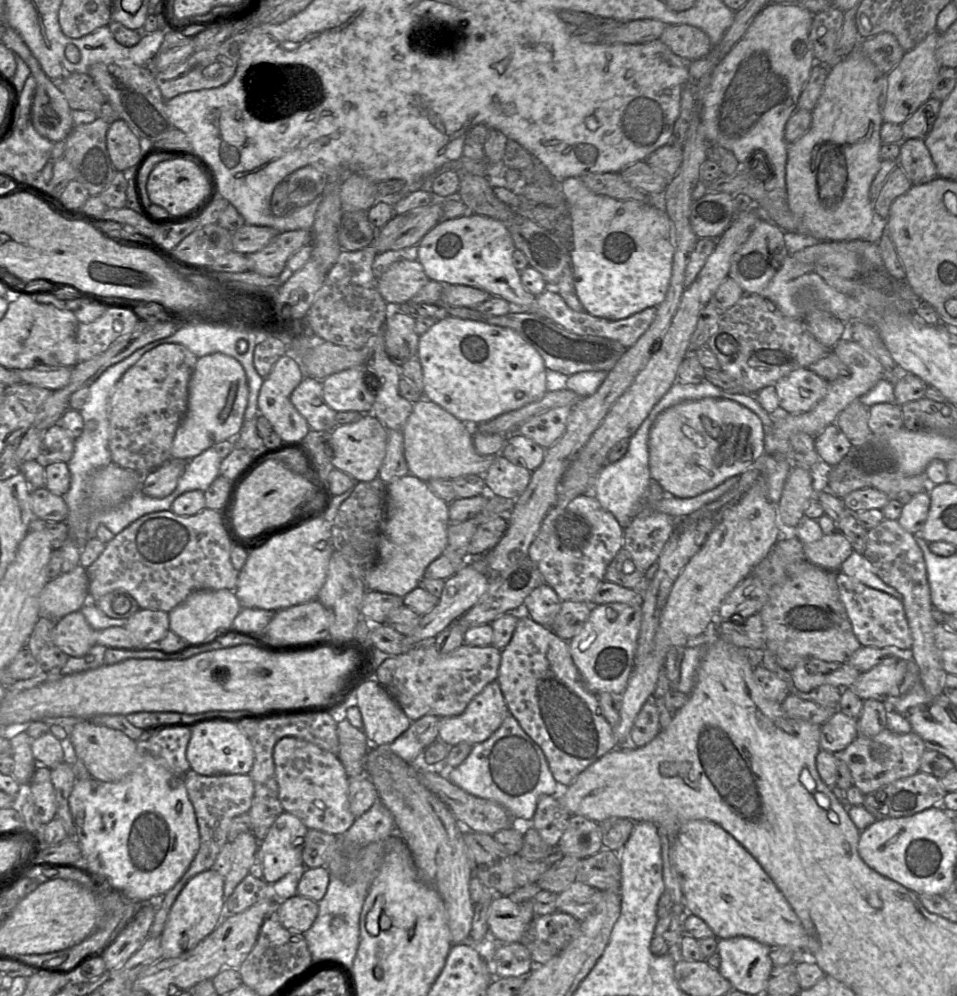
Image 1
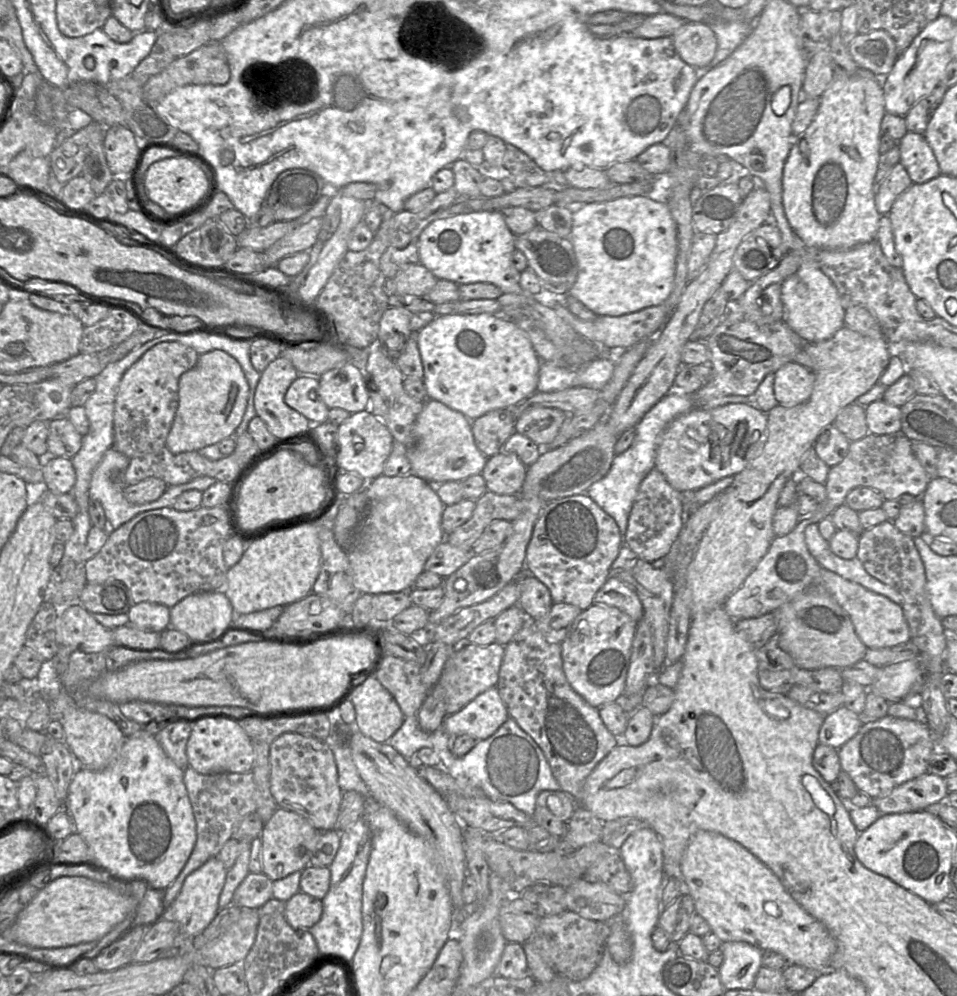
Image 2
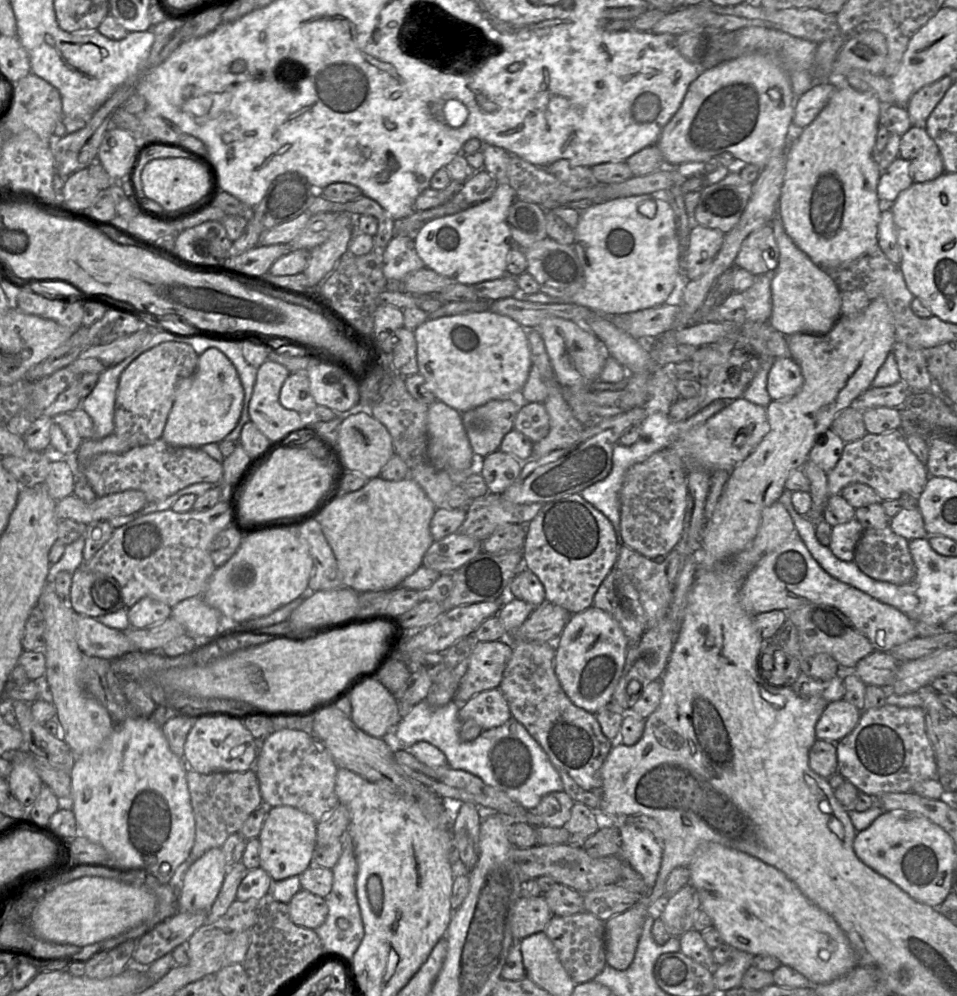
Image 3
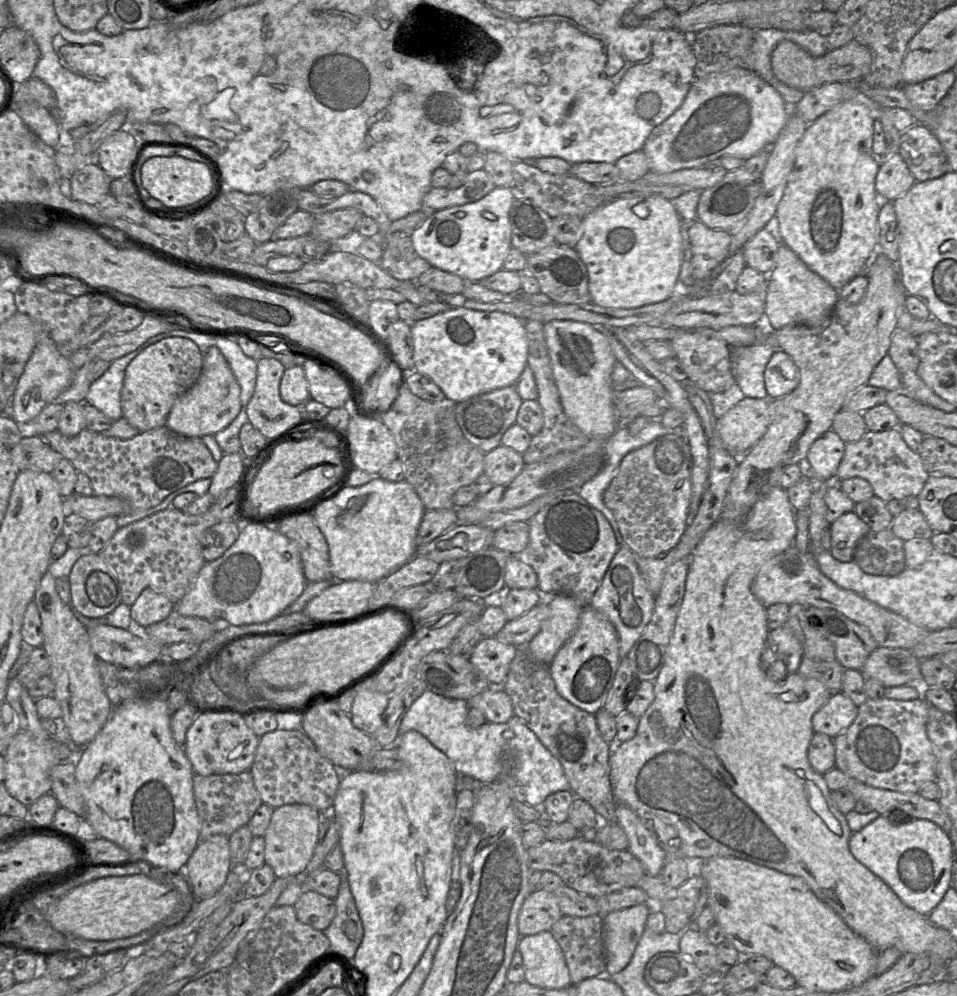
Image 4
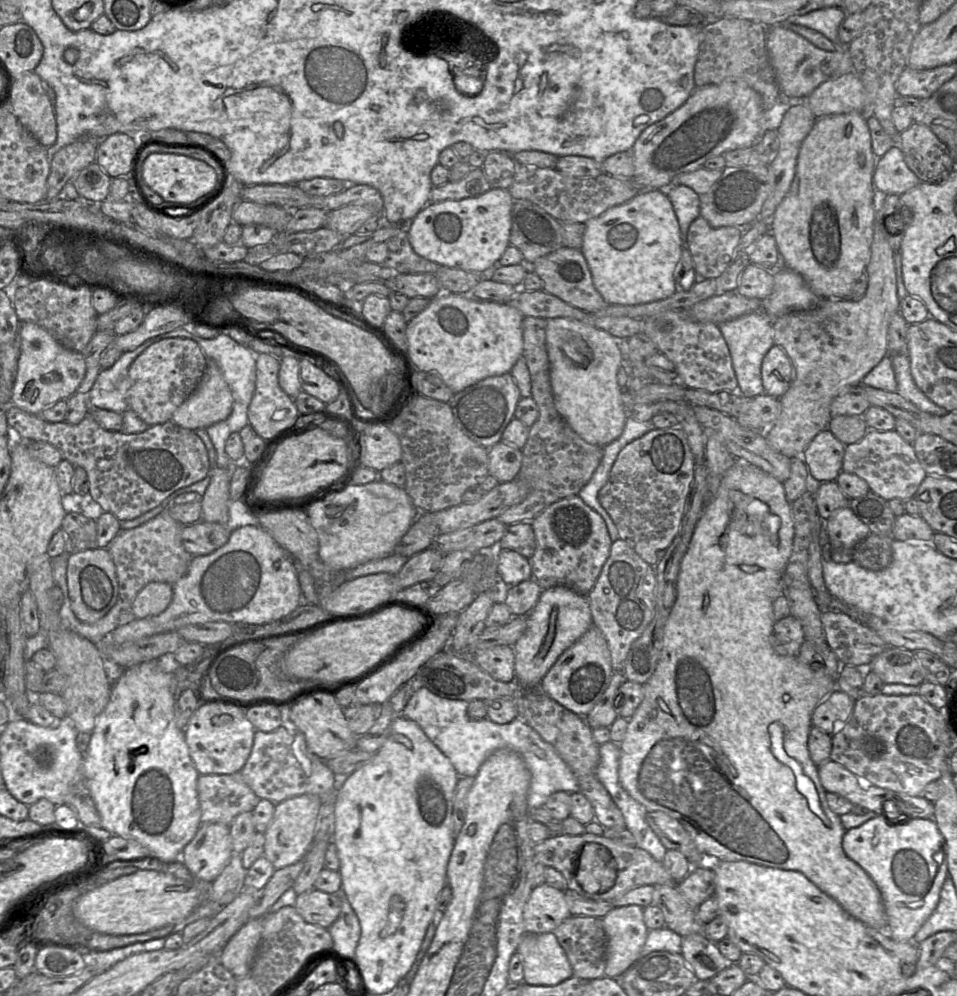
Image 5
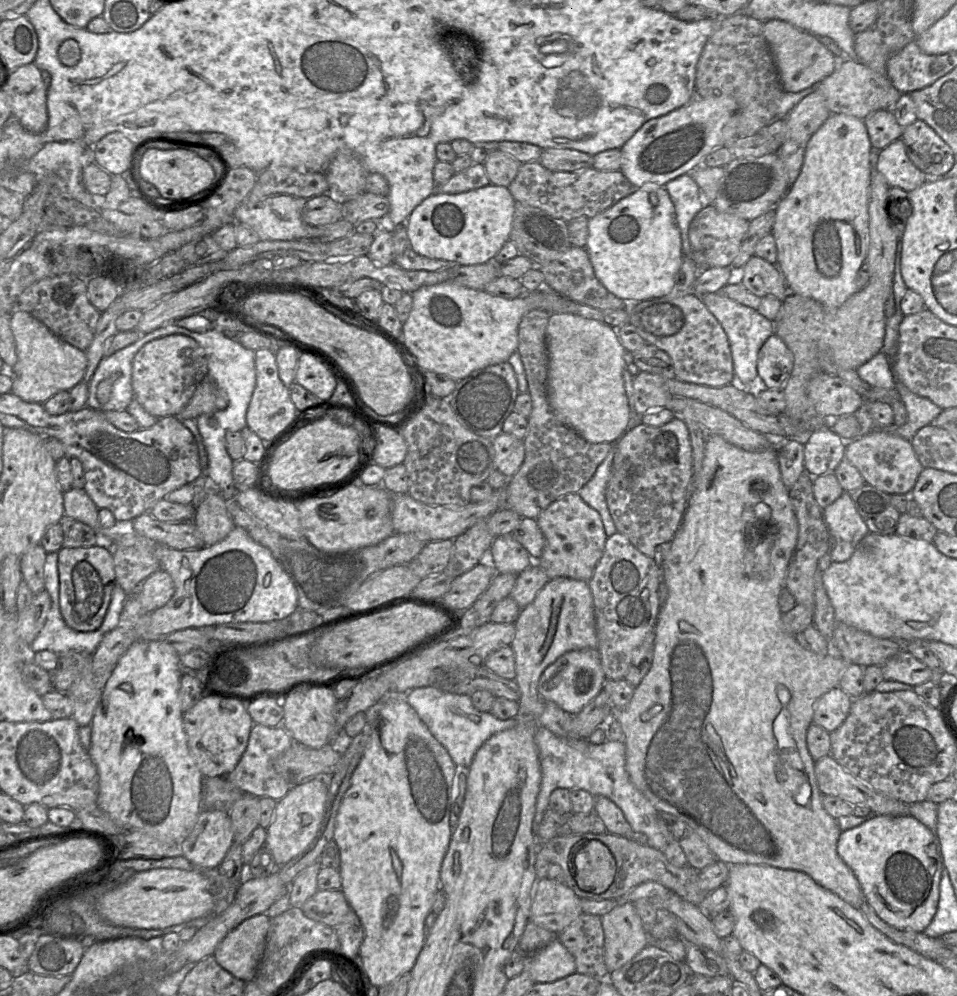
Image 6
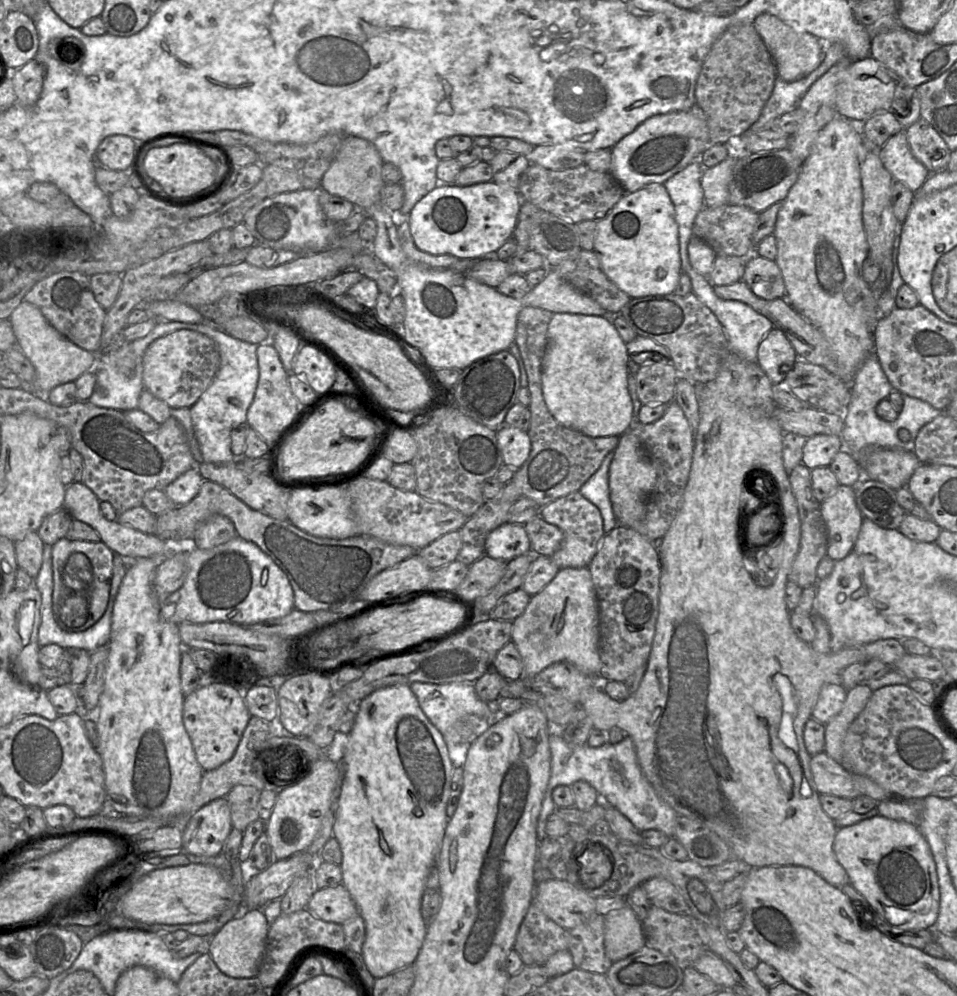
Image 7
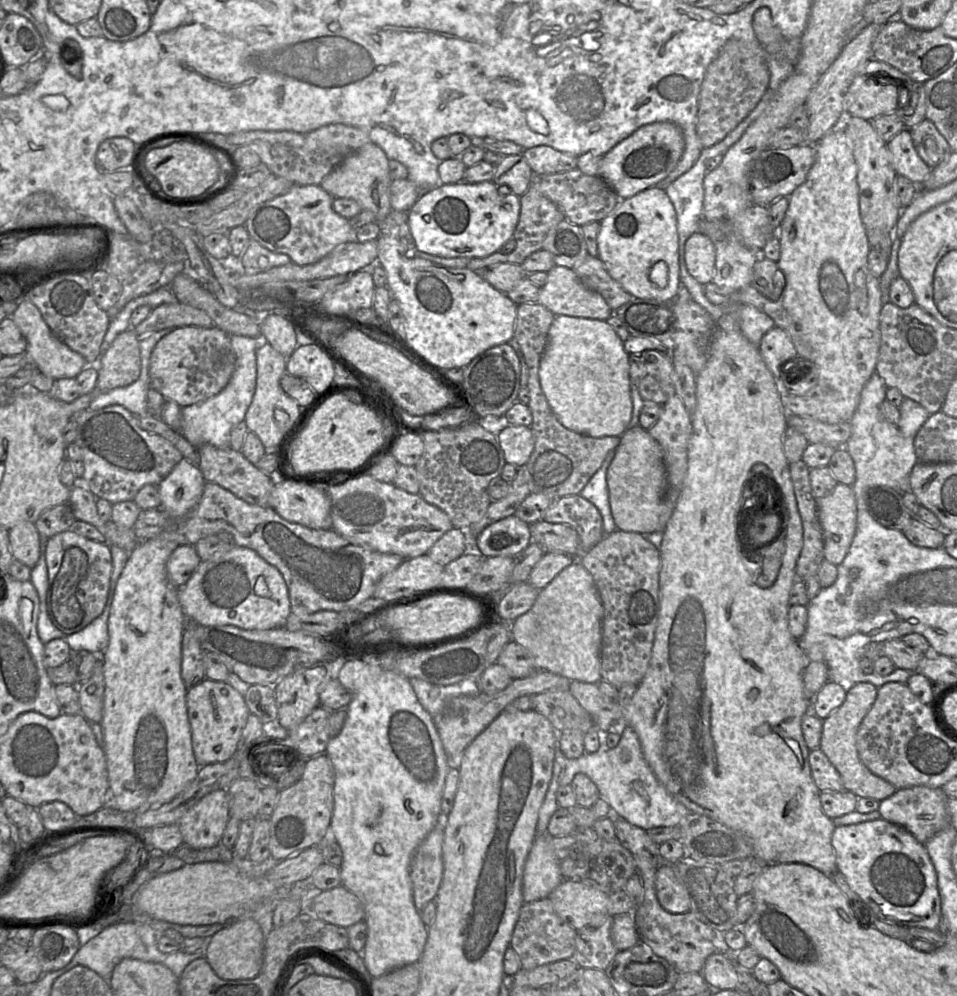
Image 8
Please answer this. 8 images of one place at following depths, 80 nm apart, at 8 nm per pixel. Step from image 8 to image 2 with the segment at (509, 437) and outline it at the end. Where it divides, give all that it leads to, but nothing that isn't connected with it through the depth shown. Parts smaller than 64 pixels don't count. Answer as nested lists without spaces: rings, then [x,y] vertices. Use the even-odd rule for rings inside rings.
[[[501,451],[488,458],[481,473],[488,491],[499,495],[518,495],[523,486],[527,467],[516,455]]]

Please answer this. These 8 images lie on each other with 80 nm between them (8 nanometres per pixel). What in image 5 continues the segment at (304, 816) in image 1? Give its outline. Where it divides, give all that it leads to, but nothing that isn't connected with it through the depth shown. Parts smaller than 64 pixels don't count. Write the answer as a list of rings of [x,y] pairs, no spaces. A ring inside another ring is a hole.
[[[283,726],[272,732],[255,731],[251,753],[240,774],[260,799],[274,804],[303,794],[316,795],[323,800],[338,788],[339,782],[325,761],[309,751],[304,735]]]

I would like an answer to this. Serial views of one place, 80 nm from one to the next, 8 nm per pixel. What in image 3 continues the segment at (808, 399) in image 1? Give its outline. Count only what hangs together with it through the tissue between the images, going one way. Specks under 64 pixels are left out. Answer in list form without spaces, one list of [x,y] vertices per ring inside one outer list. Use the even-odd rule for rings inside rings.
[[[777,357],[768,372],[767,391],[772,400],[787,399],[801,389],[803,380],[801,368],[795,360]]]

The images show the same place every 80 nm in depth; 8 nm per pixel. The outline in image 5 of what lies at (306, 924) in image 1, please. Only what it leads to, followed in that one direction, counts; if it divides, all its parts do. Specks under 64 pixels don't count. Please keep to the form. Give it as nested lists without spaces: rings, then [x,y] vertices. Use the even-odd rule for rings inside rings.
[[[313,888],[297,895],[294,907],[308,923],[328,928],[338,918],[342,907],[342,894],[325,893]]]

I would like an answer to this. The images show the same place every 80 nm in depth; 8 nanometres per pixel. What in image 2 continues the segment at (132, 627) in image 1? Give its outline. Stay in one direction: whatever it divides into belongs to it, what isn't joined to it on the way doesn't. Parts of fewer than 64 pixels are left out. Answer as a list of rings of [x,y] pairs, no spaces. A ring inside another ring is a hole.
[[[152,602],[133,605],[128,611],[129,623],[140,630],[162,633],[170,626],[170,608]]]

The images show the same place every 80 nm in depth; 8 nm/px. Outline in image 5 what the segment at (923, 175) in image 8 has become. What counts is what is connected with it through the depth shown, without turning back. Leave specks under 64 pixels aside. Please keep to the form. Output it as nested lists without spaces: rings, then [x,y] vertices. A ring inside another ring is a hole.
[[[895,144],[877,159],[873,182],[879,195],[900,196],[919,185],[920,179],[907,166],[901,148]]]

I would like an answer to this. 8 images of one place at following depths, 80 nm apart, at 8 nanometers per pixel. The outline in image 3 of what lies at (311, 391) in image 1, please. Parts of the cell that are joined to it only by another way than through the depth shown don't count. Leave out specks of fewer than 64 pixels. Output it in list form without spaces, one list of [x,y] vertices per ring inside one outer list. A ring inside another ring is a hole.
[[[306,372],[290,373],[280,390],[279,401],[286,409],[298,413],[309,413],[316,408]]]

